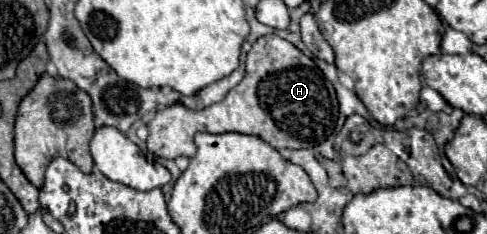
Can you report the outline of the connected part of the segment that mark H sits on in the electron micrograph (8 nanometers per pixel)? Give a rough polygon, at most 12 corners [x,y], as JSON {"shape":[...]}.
{"shape":[[264,35],[244,79],[202,111],[148,123],[148,151],[194,155],[194,135],[236,131],[304,149],[336,127],[322,71]]}

